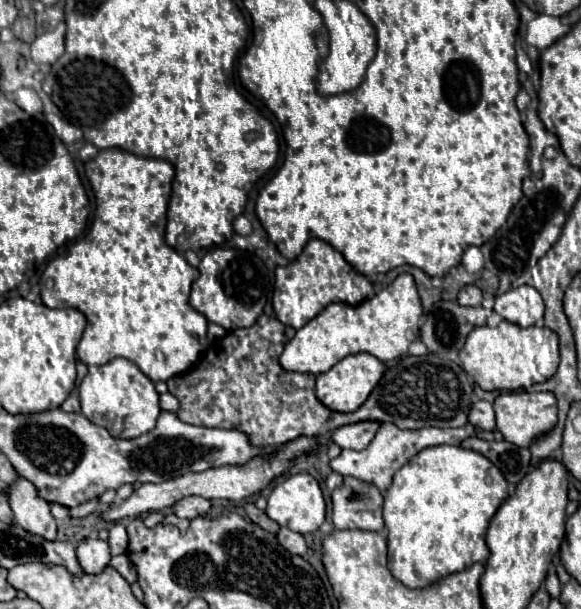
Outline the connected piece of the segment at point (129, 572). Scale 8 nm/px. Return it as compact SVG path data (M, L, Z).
M117 555L117 557L113 557L113 559L109 561L109 565L111 565L117 573L121 573L129 583L135 583L135 581L137 581L137 571L135 571L135 567L133 567L133 563L129 561L127 555Z

